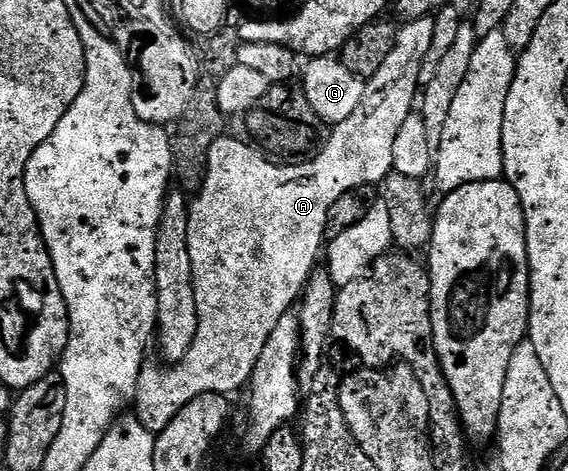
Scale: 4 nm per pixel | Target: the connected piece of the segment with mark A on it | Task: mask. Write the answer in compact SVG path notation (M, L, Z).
M432 17L399 26L394 51L386 55L386 63L378 67L376 74L367 78L358 111L329 132L326 147L317 157L299 163L277 163L247 140L235 141L231 135L219 137L214 147L210 147L204 186L191 198L188 207L188 246L194 299L198 307L198 331L190 351L186 351L181 361L171 367L145 363L140 368L134 416L142 427L158 435L171 423L174 415L178 415L186 403L198 399L198 395L232 395L235 389L243 390L251 382L258 355L262 355L270 331L274 331L278 319L299 302L308 278L317 268L316 260L319 257L321 260L328 233L328 209L334 207L334 199L359 185L379 186L393 170L394 139L417 104L421 88L418 71L422 71L424 56L430 51L430 39L434 39Z

